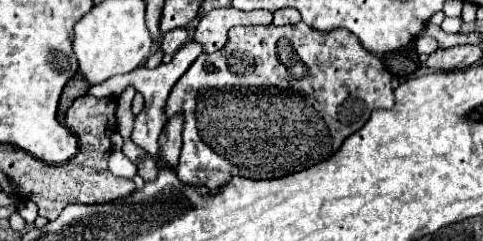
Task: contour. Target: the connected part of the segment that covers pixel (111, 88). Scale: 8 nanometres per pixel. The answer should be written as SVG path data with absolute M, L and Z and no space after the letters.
M192 40L192 42L188 42L184 48L180 48L180 50L174 54L172 62L160 64L160 66L154 68L154 70L138 68L138 70L134 70L134 72L112 76L112 78L108 78L106 82L96 84L96 86L90 90L90 94L98 96L98 98L118 98L118 96L131 85L134 86L138 92L142 92L142 94L144 94L145 107L135 119L130 140L132 140L136 146L140 146L142 150L146 150L152 158L158 160L158 138L160 138L160 134L162 134L162 130L164 130L164 124L166 124L166 120L168 120L168 118L166 118L166 98L170 96L170 90L174 88L174 82L178 82L178 78L182 78L182 74L194 64L194 60L200 56L200 52L202 52L202 46Z

